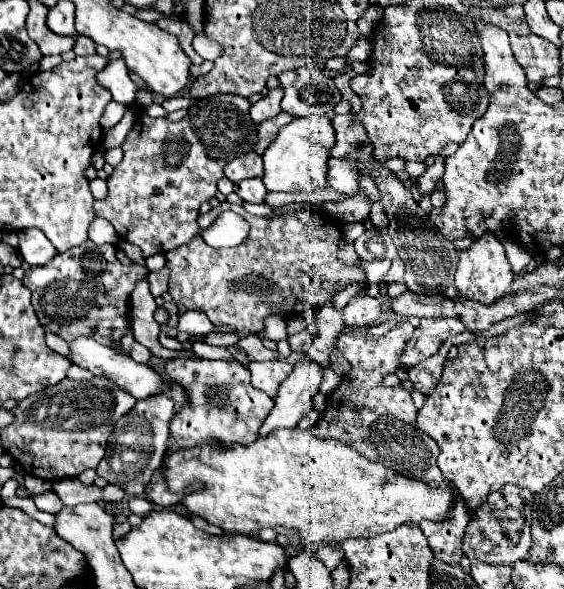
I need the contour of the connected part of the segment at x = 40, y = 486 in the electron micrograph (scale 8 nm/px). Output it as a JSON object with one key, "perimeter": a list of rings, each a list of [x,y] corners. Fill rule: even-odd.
{"perimeter":[[[25,476],[25,490],[29,492],[29,496],[37,496],[49,492],[51,484],[47,484],[47,480],[39,480],[37,476]]]}

